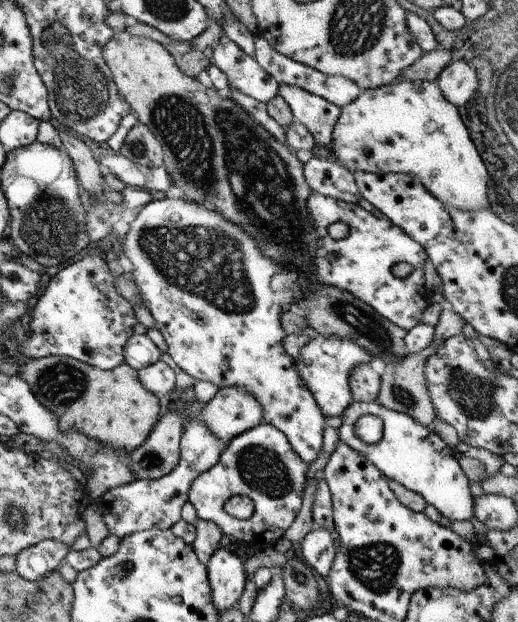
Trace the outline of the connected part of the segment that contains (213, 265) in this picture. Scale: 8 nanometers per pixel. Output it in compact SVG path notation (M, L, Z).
M165 197L164 200L150 201L146 206L137 210L137 213L135 220L129 223L129 230L127 230L125 237L120 240L123 248L121 253L133 265L133 270L130 273L131 281L138 289L140 298L144 303L143 306L153 317L155 321L154 327L161 333L167 345L166 354L175 362L178 368L181 368L183 372L189 374L196 381L211 382L217 389L235 386L235 388L243 388L247 394L251 394L259 402L259 406L263 410L262 421L277 428L285 436L289 446L291 446L291 450L295 452L295 456L299 456L299 460L306 467L309 466L322 448L325 417L321 414L315 400L313 400L311 392L301 382L301 378L299 378L299 374L297 374L297 370L295 370L295 366L291 362L291 357L283 350L281 340L283 340L285 335L280 326L280 315L284 307L299 301L304 296L306 289L310 288L307 279L301 276L299 271L286 268L283 264L274 263L271 258L263 256L259 252L255 240L251 240L251 236L245 236L246 233L239 226L235 226L230 221L221 218L219 212L205 210L205 207L199 208L194 201L173 200Z

